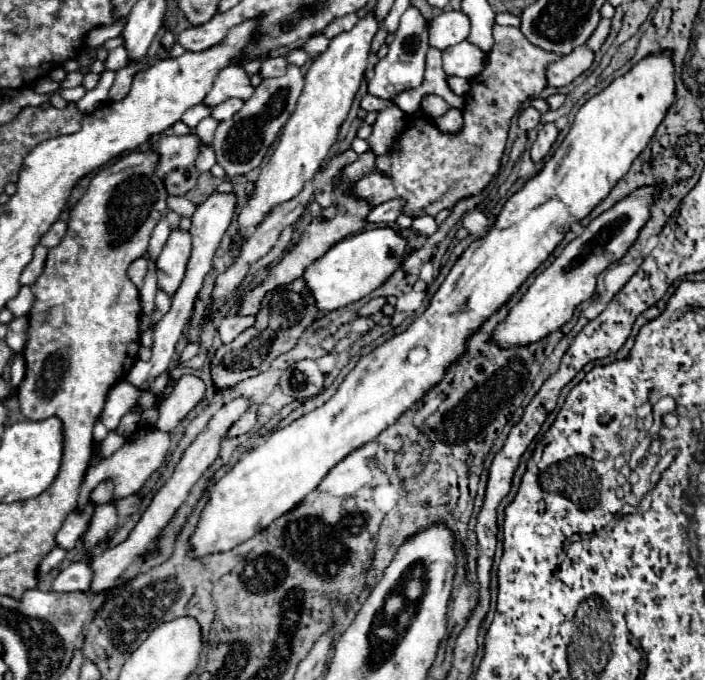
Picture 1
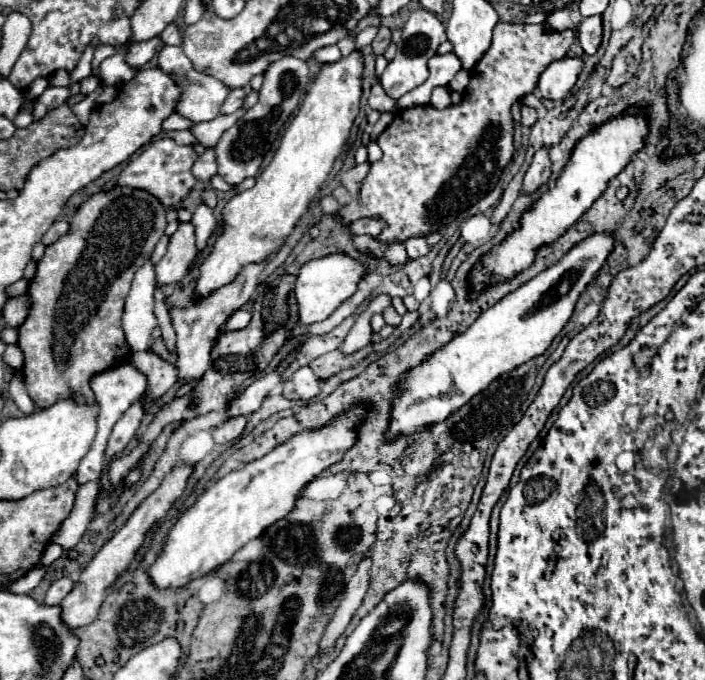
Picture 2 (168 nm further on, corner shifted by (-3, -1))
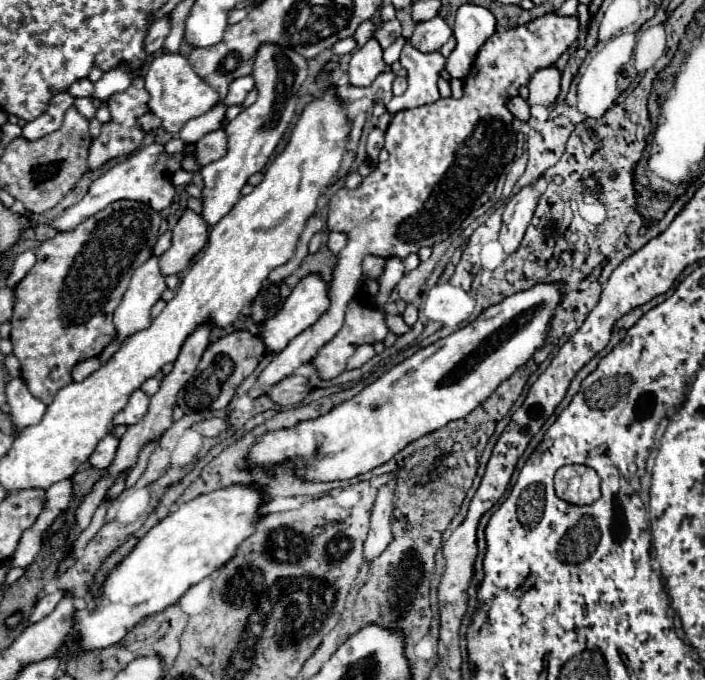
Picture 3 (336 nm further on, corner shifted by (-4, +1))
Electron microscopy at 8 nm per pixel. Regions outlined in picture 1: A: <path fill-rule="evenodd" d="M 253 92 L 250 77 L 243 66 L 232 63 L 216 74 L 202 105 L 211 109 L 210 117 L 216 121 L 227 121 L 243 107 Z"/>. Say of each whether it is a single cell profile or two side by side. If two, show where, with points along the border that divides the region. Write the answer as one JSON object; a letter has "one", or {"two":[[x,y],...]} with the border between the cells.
{"A":{"two":[[244,101],[241,98],[228,97],[211,110]]}}

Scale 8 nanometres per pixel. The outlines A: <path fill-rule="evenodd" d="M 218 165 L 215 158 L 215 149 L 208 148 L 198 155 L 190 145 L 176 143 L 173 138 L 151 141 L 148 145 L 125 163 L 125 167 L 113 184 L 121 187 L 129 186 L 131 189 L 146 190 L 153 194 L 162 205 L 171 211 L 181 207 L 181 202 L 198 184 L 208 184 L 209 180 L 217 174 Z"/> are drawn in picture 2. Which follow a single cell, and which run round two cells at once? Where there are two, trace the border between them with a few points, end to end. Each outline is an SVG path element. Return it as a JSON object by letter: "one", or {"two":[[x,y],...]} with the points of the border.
{"A":{"two":[[198,155],[191,166],[191,173],[200,183]]}}

